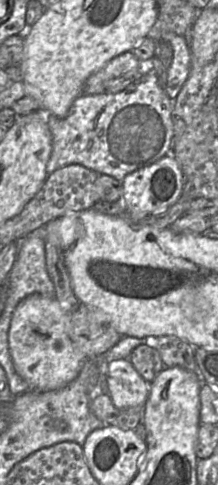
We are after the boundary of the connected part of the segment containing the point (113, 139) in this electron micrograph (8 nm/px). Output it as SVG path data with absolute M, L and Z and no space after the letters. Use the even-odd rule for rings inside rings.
M161 31L161 38L172 46L173 56L167 73L166 92L159 85L153 61L143 65L141 78L128 85L118 93L102 93L96 95L79 95L73 102L68 114L58 118L52 114L48 119L48 127L52 135L52 152L46 166L47 175L70 165L79 164L98 174L108 175L122 181L126 175L146 167L162 157L170 155L174 140L172 110L174 100L187 80L191 70L191 50L184 36L169 31Z

